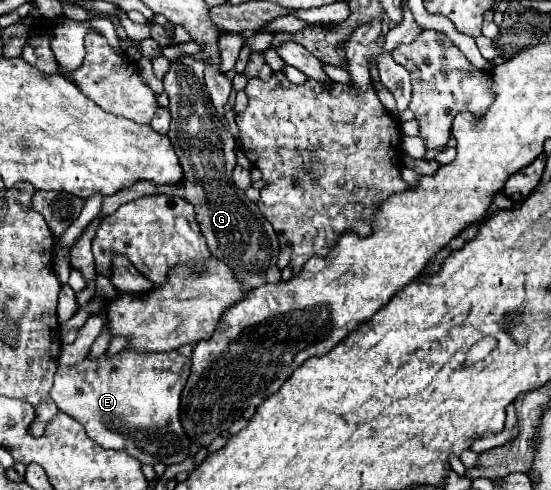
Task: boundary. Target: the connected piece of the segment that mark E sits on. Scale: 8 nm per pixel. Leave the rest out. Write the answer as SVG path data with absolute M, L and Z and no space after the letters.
M122 350L110 360L106 360L106 356L100 356L98 360L86 358L84 362L74 366L58 364L50 396L60 412L76 418L86 428L86 434L102 448L126 450L130 456L150 466L154 466L156 462L162 462L166 466L180 464L190 456L190 440L180 424L180 394L190 376L190 366L192 360L176 350L166 354L138 354L132 350Z

